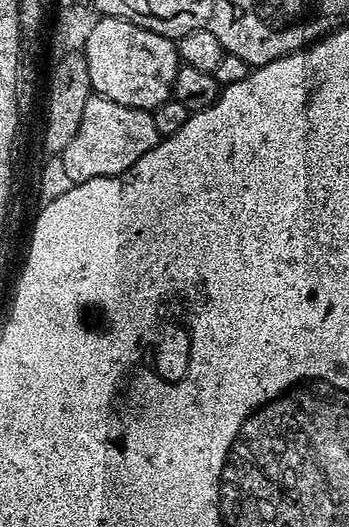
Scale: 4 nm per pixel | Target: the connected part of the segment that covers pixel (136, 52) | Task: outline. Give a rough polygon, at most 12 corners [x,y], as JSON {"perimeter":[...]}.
{"perimeter":[[97,17],[83,48],[93,91],[153,111],[172,97],[176,42]]}

